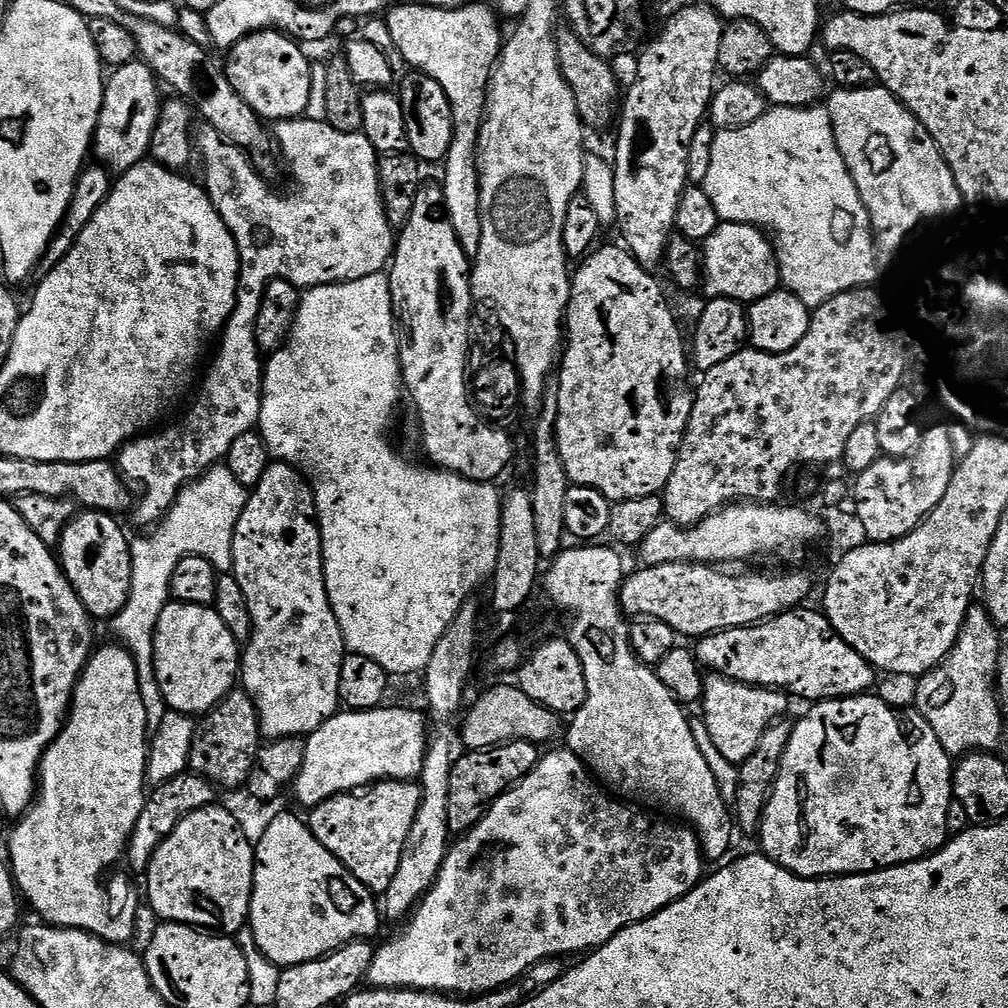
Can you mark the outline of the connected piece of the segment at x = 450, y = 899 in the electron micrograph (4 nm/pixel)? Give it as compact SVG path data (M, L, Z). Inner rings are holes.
M561 750L552 752L549 756L548 753L541 755L534 770L521 776L507 792L503 792L494 803L489 804L488 811L481 820L471 830L463 833L457 839L460 840L457 844L455 841L449 847L448 856L444 859L438 878L432 883L432 889L407 917L400 936L390 937L381 948L375 949L372 965L366 977L367 983L373 988L414 988L422 992L455 994L461 998L479 996L481 992L492 992L495 988L506 988L517 983L529 968L543 960L568 958L571 952L584 954L600 948L626 926L642 922L654 913L660 912L667 904L682 899L689 890L700 883L706 872L706 861L703 852L700 851L700 841L697 840L695 832L687 826L681 826L676 822L663 824L660 820L651 820L647 815L651 816L647 811L637 810L609 795L574 753Z

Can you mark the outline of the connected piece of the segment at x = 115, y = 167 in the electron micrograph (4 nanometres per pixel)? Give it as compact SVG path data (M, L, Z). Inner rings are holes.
M143 62L124 64L107 77L94 137L94 156L116 174L129 172L149 155L162 103L161 85Z

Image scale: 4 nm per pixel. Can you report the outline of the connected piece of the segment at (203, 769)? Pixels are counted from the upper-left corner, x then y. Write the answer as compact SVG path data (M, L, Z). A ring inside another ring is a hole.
M233 690L225 694L216 707L197 723L188 767L197 776L205 776L217 789L243 789L248 783L252 759L256 757L256 749L261 743L260 719L254 702L247 692Z

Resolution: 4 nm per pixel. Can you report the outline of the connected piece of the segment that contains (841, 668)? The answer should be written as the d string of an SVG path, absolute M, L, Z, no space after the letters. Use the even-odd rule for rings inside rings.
M808 607L793 608L791 612L783 612L780 616L761 620L759 624L745 628L731 628L699 637L694 644L696 660L701 669L709 673L755 688L775 688L778 692L788 693L789 697L796 699L797 696L800 700L808 700L807 702L839 700L871 693L875 689L872 687L876 684L876 676L878 677L877 669L836 633L823 611L816 609L815 612Z

